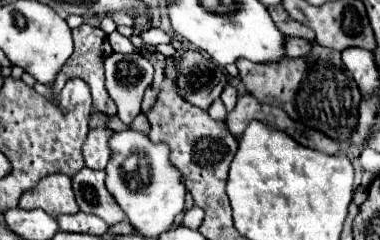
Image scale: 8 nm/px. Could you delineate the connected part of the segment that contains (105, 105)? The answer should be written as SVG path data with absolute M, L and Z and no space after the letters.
M81 25L77 29L73 29L73 41L75 41L75 51L71 55L71 59L63 65L63 71L59 71L59 79L55 81L55 87L53 89L47 89L47 87L41 87L39 91L45 95L45 97L53 97L51 91L57 95L59 87L57 83L65 83L67 79L73 79L73 77L79 77L83 79L89 89L91 89L91 95L93 95L93 109L103 113L103 115L115 115L117 113L117 107L115 103L109 99L107 91L105 91L105 83L103 83L103 61L107 55L111 55L111 45L109 45L109 39L107 35L99 29L99 27L91 27L91 25Z

